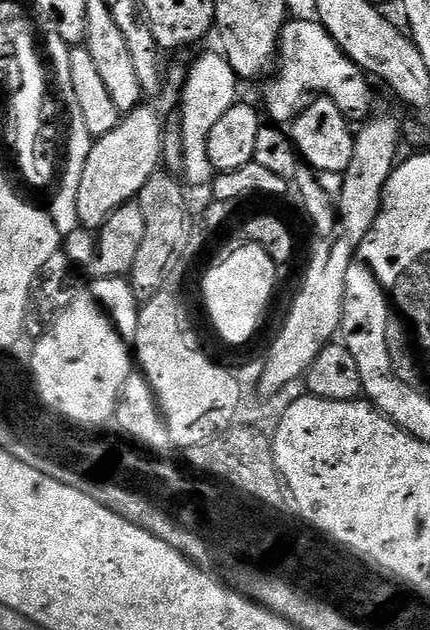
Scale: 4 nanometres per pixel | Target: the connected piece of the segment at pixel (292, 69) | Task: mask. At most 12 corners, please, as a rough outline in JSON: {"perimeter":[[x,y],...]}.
{"perimeter":[[287,19],[265,115],[286,126],[312,98],[365,117],[367,73],[317,19]]}

